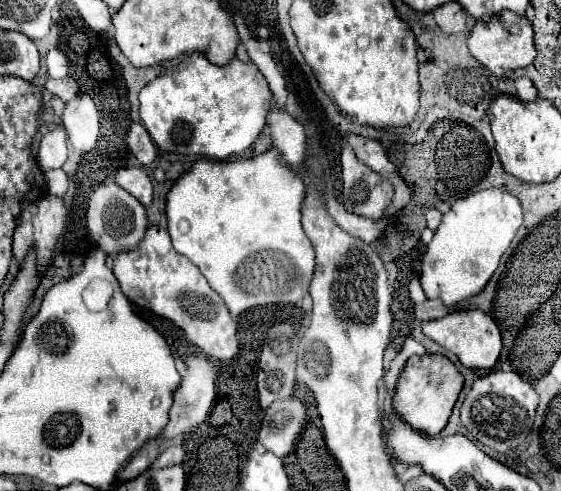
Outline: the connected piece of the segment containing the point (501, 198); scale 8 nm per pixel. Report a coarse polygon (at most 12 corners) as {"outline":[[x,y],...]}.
{"outline":[[492,187],[458,199],[422,260],[426,297],[478,295],[520,225]]}

